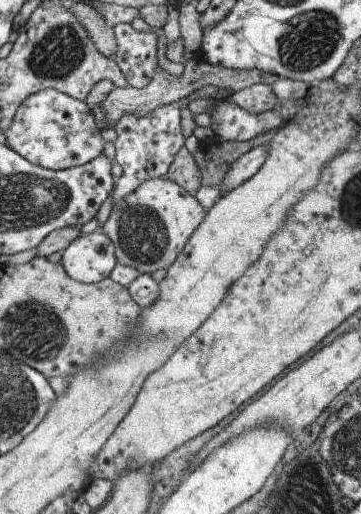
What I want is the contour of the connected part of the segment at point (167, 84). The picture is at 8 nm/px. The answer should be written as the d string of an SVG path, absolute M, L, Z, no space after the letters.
M200 56L186 61L185 70L182 72L183 74L181 76L171 76L168 72L158 66L155 69L153 78L148 82L148 85L145 85L143 88L136 89L131 86L130 89L113 89L101 104L106 109L108 119L107 127L112 128L124 114L138 114L139 116L149 114L151 111L154 111L163 105L187 97L192 91L202 85L217 84L222 88L232 89L232 91L237 92L238 90L250 87L254 84L268 84L271 86L279 78L274 74L263 72L258 68L252 68L251 70L235 70L206 63Z

